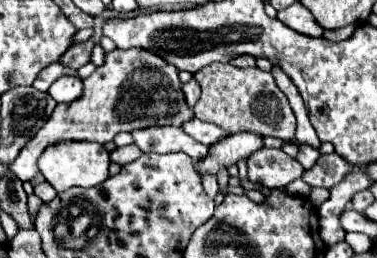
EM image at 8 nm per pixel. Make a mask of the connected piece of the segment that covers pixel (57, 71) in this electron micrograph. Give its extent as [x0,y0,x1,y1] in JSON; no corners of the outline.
[33,62,77,92]

